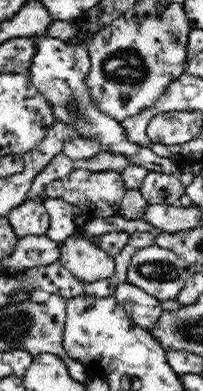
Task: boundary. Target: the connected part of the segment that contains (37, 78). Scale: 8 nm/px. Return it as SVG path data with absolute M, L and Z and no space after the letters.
M34 36L35 57L29 69L29 77L37 90L49 101L55 119L58 119L78 131L79 136L97 139L101 143L102 151L112 155L124 155L130 164L148 169L149 172L176 175L178 165L172 159L162 158L152 150L139 144L132 144L128 140L127 129L123 122L104 115L96 106L95 99L91 99L86 87L86 76L90 69L90 58L86 47L71 45L64 40L48 36Z

